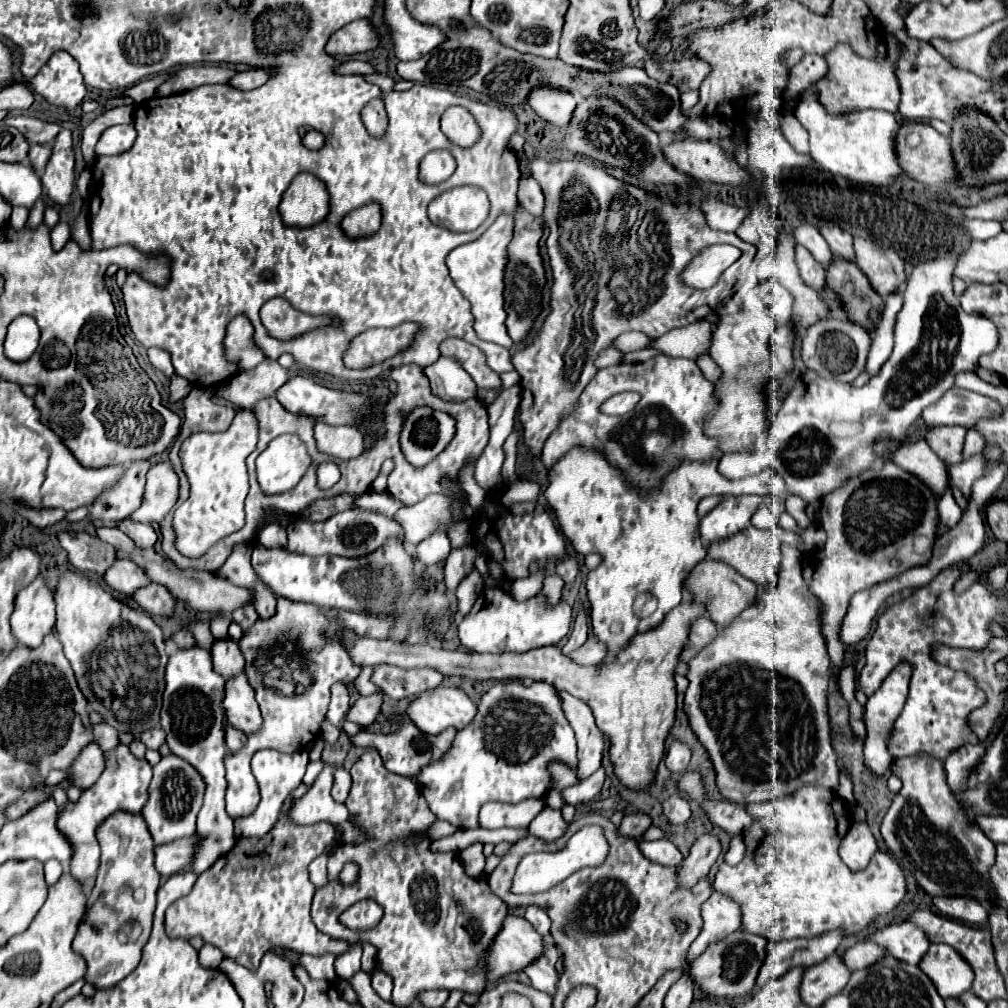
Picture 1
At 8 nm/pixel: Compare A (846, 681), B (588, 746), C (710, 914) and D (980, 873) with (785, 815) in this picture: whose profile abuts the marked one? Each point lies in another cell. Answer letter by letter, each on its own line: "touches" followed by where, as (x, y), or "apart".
A: apart
B: apart
C: touches (734, 900)
D: touches (895, 859)

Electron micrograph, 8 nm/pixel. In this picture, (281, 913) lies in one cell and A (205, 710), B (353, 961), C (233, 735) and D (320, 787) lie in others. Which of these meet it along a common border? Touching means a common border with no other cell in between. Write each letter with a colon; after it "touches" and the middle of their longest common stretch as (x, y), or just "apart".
A: touches (217, 859)
B: touches (344, 951)
C: apart
D: touches (307, 824)

